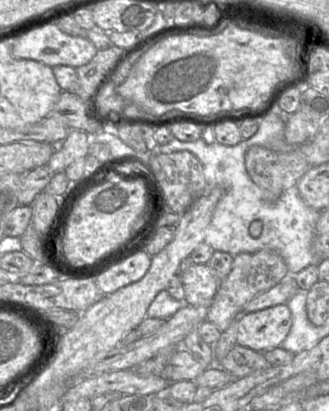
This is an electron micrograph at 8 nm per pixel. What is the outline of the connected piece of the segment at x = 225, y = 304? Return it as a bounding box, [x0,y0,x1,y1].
[206,250,289,332]

